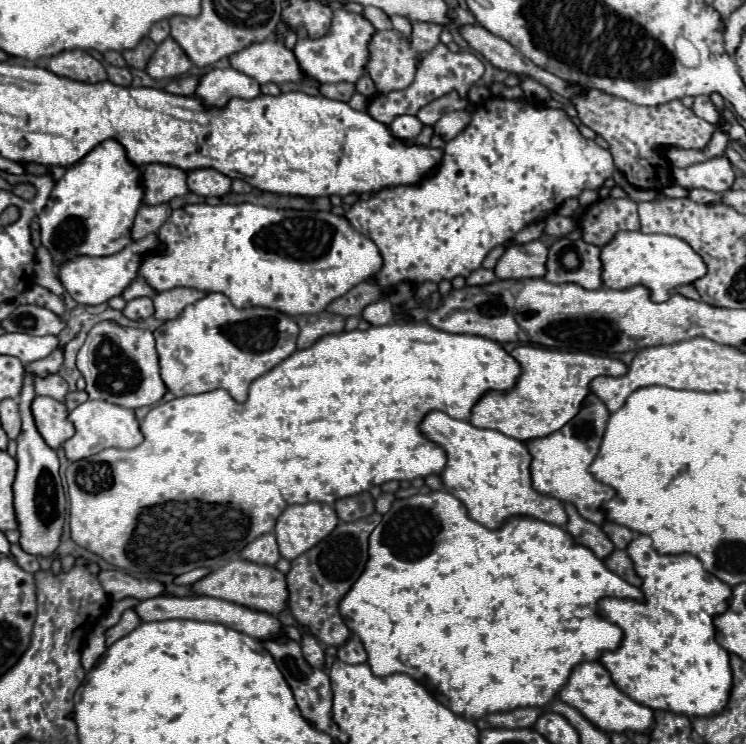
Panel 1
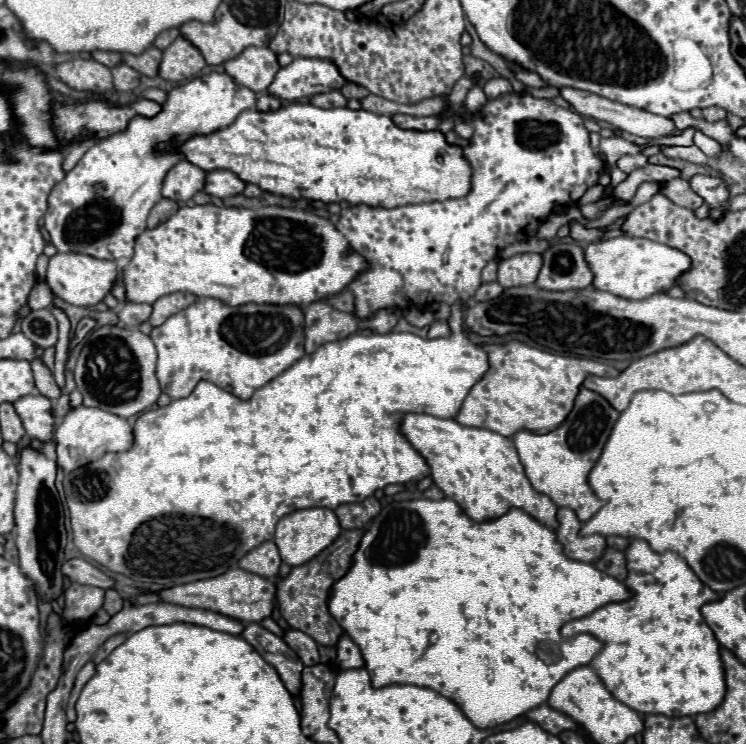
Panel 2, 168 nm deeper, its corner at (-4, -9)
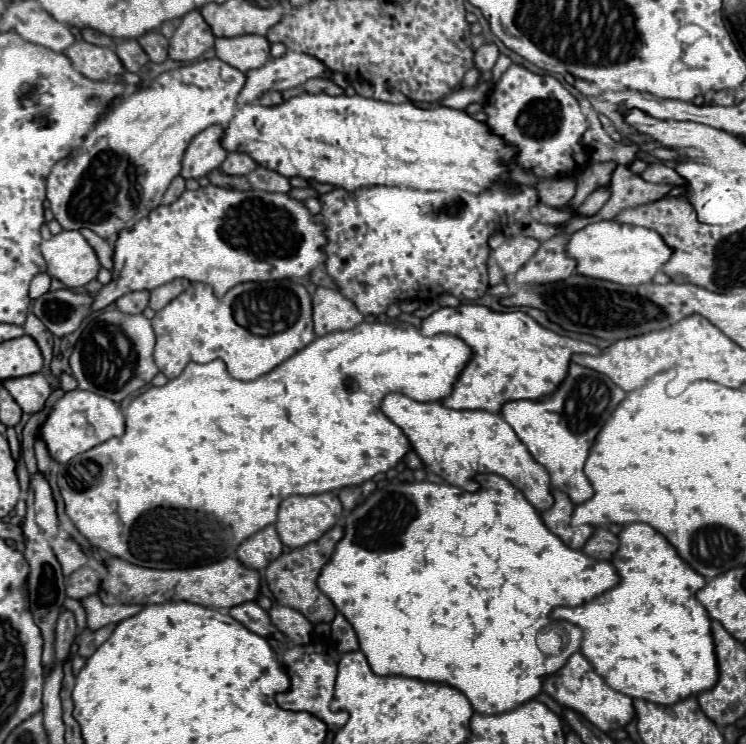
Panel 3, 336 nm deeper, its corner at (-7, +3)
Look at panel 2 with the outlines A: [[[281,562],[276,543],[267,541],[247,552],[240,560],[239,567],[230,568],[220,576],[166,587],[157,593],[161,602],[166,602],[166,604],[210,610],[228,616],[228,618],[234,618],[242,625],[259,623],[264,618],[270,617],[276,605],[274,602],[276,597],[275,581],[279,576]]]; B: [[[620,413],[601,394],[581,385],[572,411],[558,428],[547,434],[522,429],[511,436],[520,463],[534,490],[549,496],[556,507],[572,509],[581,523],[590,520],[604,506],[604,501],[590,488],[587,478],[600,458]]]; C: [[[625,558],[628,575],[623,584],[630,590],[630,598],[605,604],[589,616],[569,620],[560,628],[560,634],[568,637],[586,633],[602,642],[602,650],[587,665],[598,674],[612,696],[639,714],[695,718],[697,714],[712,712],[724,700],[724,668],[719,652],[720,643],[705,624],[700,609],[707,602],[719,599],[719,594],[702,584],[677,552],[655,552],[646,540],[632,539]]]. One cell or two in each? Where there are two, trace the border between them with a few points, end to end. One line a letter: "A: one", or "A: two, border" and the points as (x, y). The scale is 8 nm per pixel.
A: two, border (238, 567), (256, 573), (274, 581)
B: one
C: one

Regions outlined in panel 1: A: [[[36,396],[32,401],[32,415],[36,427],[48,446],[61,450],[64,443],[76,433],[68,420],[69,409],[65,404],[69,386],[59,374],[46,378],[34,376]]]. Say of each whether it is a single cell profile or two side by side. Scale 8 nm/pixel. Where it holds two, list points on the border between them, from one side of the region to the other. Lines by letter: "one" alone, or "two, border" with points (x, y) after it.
A: two, border (37, 396), (51, 396), (64, 402)

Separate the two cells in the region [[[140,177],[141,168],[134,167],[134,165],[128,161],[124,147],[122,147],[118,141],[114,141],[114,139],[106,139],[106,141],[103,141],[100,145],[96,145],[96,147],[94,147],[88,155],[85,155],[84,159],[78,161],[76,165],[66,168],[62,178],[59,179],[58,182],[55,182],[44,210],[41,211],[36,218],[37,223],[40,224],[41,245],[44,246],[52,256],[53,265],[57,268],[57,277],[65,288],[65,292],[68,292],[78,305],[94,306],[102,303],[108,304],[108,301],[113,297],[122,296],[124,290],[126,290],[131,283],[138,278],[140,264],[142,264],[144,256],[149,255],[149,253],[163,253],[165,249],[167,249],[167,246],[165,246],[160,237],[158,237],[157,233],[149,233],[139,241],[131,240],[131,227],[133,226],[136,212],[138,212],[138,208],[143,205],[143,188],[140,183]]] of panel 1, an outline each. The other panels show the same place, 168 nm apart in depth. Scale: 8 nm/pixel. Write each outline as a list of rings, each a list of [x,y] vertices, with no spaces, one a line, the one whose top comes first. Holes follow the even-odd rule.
[[[106,139],[96,145],[84,159],[66,168],[62,178],[55,182],[44,210],[36,218],[40,224],[41,245],[49,251],[55,268],[75,257],[114,255],[131,242],[131,227],[138,208],[143,205],[140,177],[141,168],[128,161],[124,147],[114,139]]]
[[[149,233],[139,241],[133,241],[124,247],[122,251],[110,256],[88,257],[81,256],[70,259],[57,267],[57,277],[72,299],[78,305],[90,306],[108,304],[113,297],[122,296],[131,283],[139,276],[140,264],[145,255],[149,253],[163,253],[167,246],[162,242],[157,233]]]

